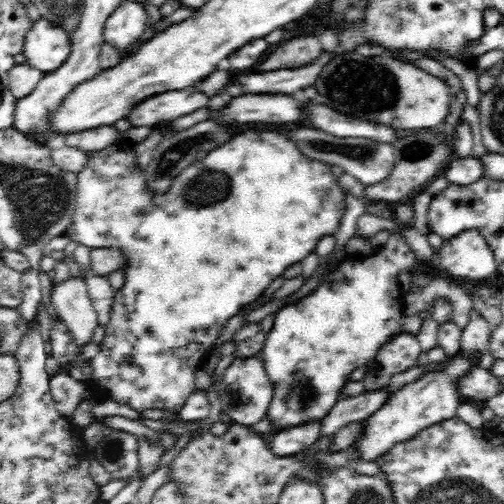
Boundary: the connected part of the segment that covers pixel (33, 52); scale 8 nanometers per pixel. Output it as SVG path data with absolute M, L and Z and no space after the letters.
M40 18L28 30L23 54L32 68L45 74L54 72L71 54L70 34Z

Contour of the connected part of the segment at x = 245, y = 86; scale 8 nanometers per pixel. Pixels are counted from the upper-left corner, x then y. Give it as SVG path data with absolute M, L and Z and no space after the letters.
M325 52L322 60L298 70L276 70L264 74L236 76L234 84L240 86L240 94L292 94L296 90L304 90L304 86L310 86L318 78L320 68L332 56L334 55Z

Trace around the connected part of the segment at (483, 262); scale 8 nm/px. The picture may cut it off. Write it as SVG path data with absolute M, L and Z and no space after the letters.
M462 231L439 248L439 270L458 281L482 280L497 271L496 259L480 231Z

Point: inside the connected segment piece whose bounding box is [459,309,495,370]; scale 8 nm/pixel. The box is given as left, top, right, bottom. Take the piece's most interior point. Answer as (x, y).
(475, 335)

